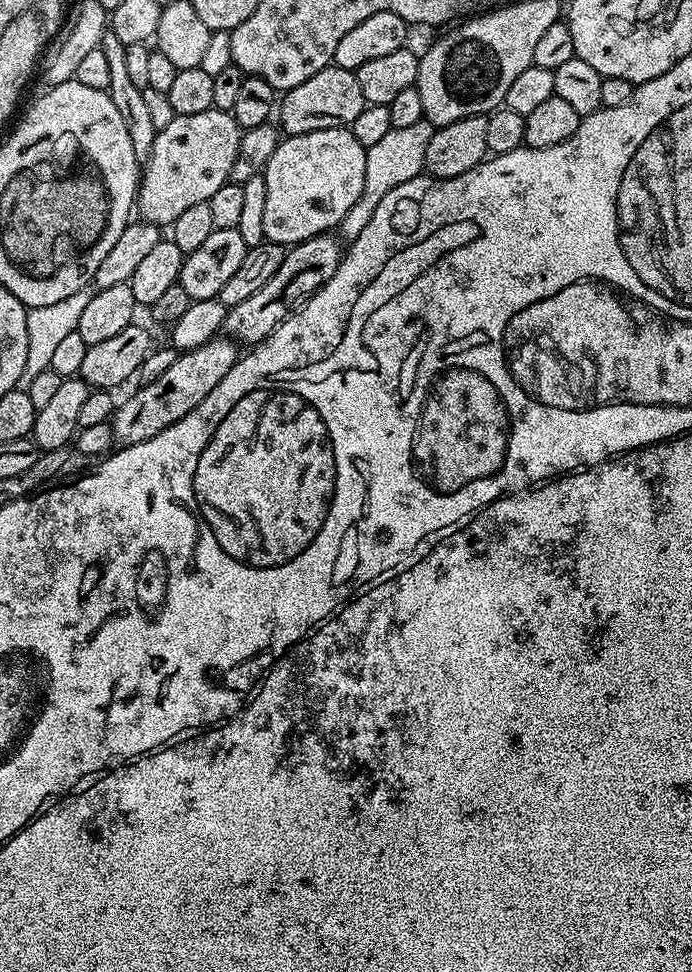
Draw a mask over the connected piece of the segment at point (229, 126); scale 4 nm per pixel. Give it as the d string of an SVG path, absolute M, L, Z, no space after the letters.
M217 108L202 110L202 114L175 115L157 131L152 155L140 177L135 202L139 215L150 224L171 226L189 206L207 204L223 184L229 183L241 131L231 112Z

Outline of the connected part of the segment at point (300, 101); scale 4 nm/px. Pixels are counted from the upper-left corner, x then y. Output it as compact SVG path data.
M329 66L318 70L314 78L306 78L302 86L294 86L279 97L278 124L285 137L310 134L314 130L347 128L364 108L362 90L358 86L355 71L351 68Z

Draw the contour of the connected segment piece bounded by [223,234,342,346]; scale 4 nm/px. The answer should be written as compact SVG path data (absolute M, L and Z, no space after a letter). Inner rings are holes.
M332 234L315 236L312 240L304 240L289 247L284 253L282 266L278 266L277 272L274 273L274 278L270 278L270 282L266 282L266 286L261 286L256 293L250 294L250 298L245 298L243 302L238 302L238 306L228 310L223 331L237 345L261 344L285 318L291 316L309 296L313 296L316 290L332 277L334 270L338 270L341 255L341 241Z

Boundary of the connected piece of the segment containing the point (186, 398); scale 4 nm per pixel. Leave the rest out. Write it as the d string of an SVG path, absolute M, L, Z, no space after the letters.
M217 338L198 346L192 352L177 355L174 366L170 366L162 378L150 382L150 386L140 388L117 407L110 421L113 437L125 445L146 442L154 438L154 434L162 434L166 426L174 426L174 422L186 418L190 410L203 402L206 394L210 394L210 390L214 390L214 386L218 386L226 374L230 374L237 359L237 345L228 338Z

